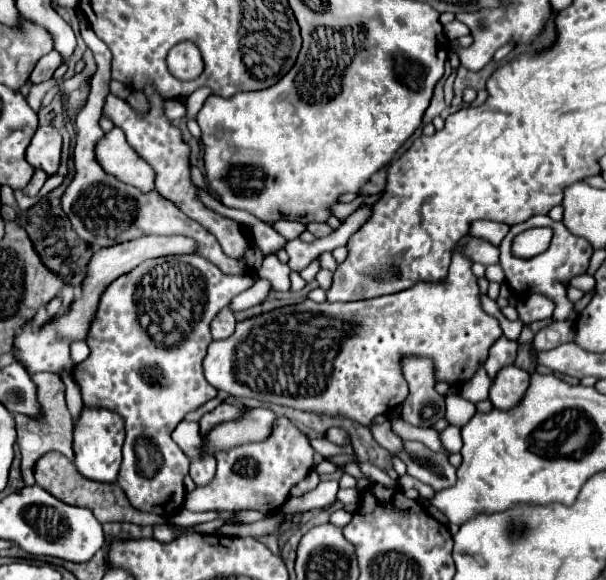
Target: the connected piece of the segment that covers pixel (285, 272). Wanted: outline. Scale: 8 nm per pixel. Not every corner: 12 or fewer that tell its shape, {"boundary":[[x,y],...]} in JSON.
{"boundary":[[265,255],[257,271],[273,289],[289,289],[289,265]]}

